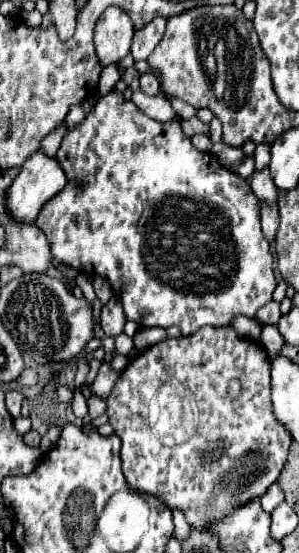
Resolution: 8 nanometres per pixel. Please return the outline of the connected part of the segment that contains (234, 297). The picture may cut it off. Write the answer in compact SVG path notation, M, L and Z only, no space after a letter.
M112 90L108 96L102 96L98 104L92 108L92 112L84 118L84 122L76 124L68 134L64 136L60 150L56 154L58 162L62 164L64 172L68 174L68 184L62 192L58 192L54 198L50 198L44 208L40 210L40 216L36 218L36 224L42 228L42 232L48 238L52 256L60 260L62 264L86 274L86 276L104 276L108 278L112 290L120 300L124 302L124 312L128 320L138 322L140 326L178 326L184 336L190 336L192 332L200 330L202 326L228 326L236 316L248 316L254 318L256 310L262 308L272 300L272 292L276 288L276 278L272 270L272 252L270 244L262 234L260 228L260 202L254 196L250 184L240 178L238 174L226 170L216 156L210 156L210 152L200 152L194 148L192 140L182 132L178 120L158 122L148 118L132 100L124 100L122 92Z

